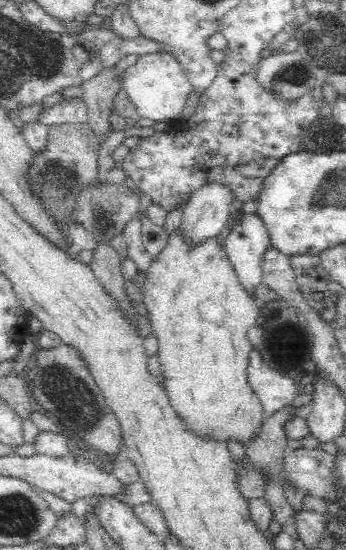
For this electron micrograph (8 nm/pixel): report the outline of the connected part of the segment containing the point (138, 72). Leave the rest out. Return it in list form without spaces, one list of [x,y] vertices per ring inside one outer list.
[[[162,51],[139,56],[138,60],[124,71],[122,85],[131,102],[135,104],[140,118],[162,122],[173,121],[182,115],[185,101],[192,91],[192,85],[180,63],[172,55]]]

